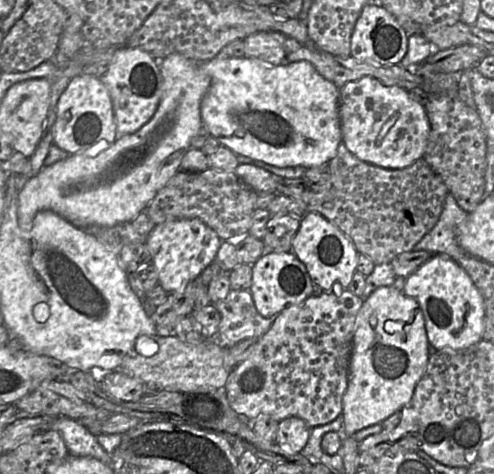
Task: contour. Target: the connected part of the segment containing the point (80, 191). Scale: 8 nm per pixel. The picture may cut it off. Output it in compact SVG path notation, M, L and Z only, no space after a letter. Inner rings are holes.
M171 54L159 62L163 78L163 96L151 119L132 134L120 135L115 142L95 155L73 154L65 160L42 168L37 175L27 180L18 193L18 223L24 230L31 228L35 215L43 210L52 211L75 227L111 227L133 220L146 211L156 193L180 169L182 157L190 148L192 136L203 126L200 103L210 87L211 79L201 66L181 54Z

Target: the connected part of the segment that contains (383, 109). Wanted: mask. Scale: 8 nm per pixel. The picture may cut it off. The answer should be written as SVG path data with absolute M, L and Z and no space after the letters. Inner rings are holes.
M371 77L346 83L339 90L339 116L342 144L358 159L387 169L408 167L423 157L428 142L430 123L424 106L412 99L408 91L388 86Z

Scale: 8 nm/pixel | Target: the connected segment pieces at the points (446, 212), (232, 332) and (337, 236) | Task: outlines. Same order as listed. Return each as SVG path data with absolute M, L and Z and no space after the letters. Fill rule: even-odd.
M448 193L437 223L422 237L413 250L424 250L431 254L446 254L453 260L470 256L460 247L456 238L456 228L467 214Z
M230 289L224 299L210 304L213 304L221 315L216 339L224 347L249 338L259 338L272 324L273 318L260 315L251 293L246 290Z
M306 212L300 219L291 252L305 265L312 283L325 292L347 289L356 271L359 255L354 244L338 227L315 212Z

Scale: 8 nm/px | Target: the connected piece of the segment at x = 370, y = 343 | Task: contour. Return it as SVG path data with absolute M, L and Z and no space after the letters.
M393 285L375 289L358 311L349 362L347 389L342 398L343 435L381 423L412 399L429 360L429 341L419 303Z

